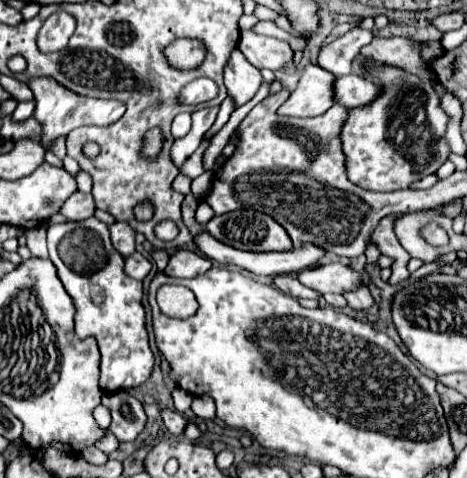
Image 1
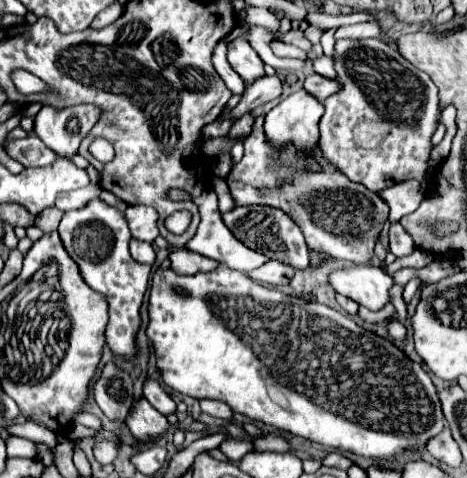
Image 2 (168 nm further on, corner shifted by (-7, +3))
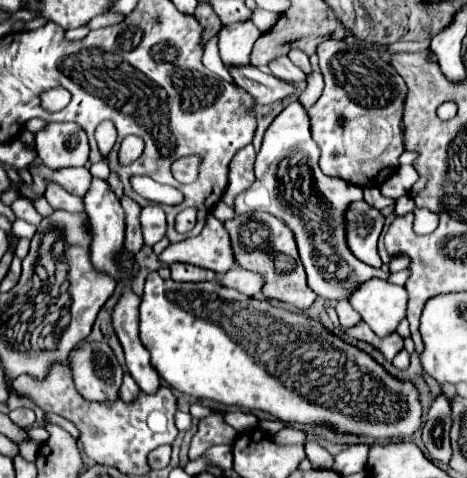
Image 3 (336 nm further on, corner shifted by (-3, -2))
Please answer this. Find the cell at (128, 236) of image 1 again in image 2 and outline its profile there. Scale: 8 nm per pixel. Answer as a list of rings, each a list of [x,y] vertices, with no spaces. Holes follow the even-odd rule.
[[[128,206],[124,212],[132,238],[142,242],[154,242],[158,236],[156,228],[156,210],[150,206]]]

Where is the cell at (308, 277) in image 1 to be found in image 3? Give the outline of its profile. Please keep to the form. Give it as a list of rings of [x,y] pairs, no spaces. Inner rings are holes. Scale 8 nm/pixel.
[[[370,279],[352,293],[350,305],[376,335],[384,337],[392,335],[398,323],[406,317],[408,291],[406,287],[392,285],[382,279]]]

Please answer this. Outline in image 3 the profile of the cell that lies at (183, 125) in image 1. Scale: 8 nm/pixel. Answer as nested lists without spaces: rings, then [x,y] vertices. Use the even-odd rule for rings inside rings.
[[[218,35],[214,36],[205,46],[202,62],[206,68],[212,72],[217,72],[218,76],[224,80],[234,83],[228,69],[223,64],[218,48]]]

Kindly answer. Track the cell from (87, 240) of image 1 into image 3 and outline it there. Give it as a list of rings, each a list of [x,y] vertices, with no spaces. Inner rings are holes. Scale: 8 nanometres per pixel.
[[[94,177],[92,179],[92,187],[84,197],[84,211],[88,215],[88,223],[90,223],[90,231],[92,231],[92,263],[96,269],[106,271],[108,275],[112,275],[114,279],[128,279],[130,275],[124,273],[118,265],[116,265],[116,255],[120,253],[122,245],[124,245],[124,209],[120,205],[120,199],[116,197],[116,193],[112,191],[110,183],[106,179]]]

